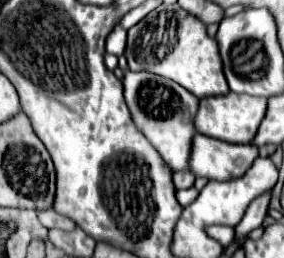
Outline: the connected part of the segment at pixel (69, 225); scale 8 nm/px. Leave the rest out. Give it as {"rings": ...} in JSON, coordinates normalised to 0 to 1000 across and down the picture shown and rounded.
{"rings":[[[190,810],[134,818],[134,849],[141,849],[141,864],[155,864],[162,880],[204,880],[204,888],[225,888],[225,895],[254,895],[254,888],[268,880],[268,864],[261,864],[254,849],[239,849],[232,833],[197,826]]]}

